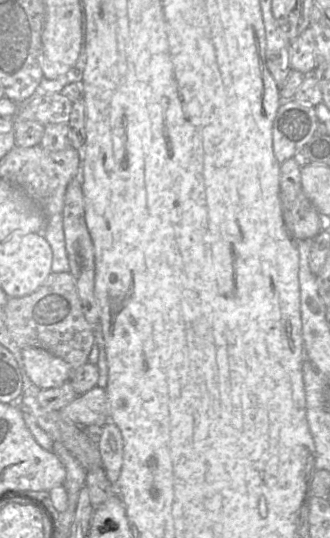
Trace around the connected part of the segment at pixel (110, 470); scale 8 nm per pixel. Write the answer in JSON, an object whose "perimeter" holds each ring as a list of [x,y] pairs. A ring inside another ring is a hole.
{"perimeter":[[[107,422],[101,427],[97,445],[100,450],[105,474],[109,481],[115,484],[121,474],[124,455],[123,437],[115,423]]]}

